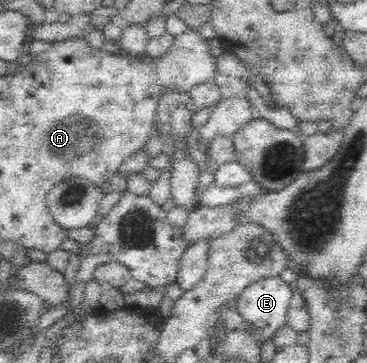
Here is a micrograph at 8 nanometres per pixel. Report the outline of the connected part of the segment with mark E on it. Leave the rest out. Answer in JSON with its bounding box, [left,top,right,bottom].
[238,275,293,346]

